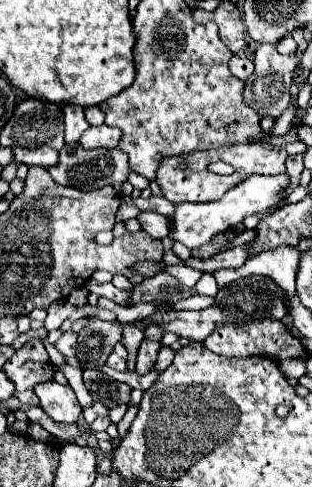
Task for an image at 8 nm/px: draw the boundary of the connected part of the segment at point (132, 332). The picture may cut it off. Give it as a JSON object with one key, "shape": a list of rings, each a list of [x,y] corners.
{"shape":[[[132,323],[130,325],[124,325],[122,345],[128,351],[128,367],[126,367],[126,371],[134,371],[134,359],[136,359],[140,341],[144,339],[144,333],[146,333],[146,327],[134,327]]]}

